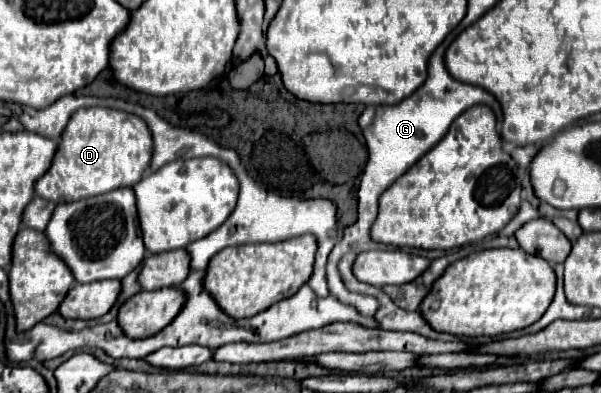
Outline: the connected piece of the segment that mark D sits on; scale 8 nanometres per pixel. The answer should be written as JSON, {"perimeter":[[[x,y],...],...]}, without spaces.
{"perimeter":[[[90,107],[90,109],[78,109],[66,127],[66,133],[62,133],[62,143],[58,145],[58,153],[52,161],[52,167],[40,181],[36,181],[36,195],[42,199],[50,199],[54,203],[60,203],[60,199],[72,199],[80,201],[86,197],[102,195],[120,187],[134,187],[150,169],[154,153],[154,141],[150,127],[146,127],[146,121],[142,117],[136,117],[126,111],[118,109],[106,109],[106,107]]]}

